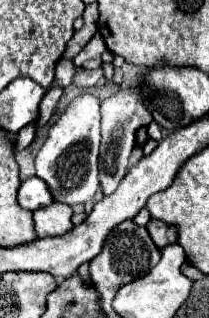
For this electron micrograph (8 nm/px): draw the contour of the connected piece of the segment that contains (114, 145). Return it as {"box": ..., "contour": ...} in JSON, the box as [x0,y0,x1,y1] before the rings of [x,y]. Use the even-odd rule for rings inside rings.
{"box":[99,88,151,196],"contour":[[[139,88],[121,90],[115,96],[103,100],[101,104],[101,152],[99,152],[99,178],[103,194],[109,196],[119,186],[121,178],[127,174],[127,160],[131,148],[135,146],[135,132],[151,122],[149,110],[143,106]]]}

